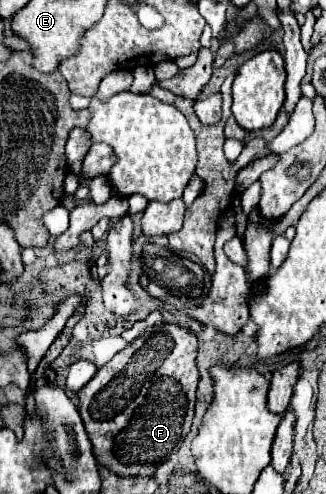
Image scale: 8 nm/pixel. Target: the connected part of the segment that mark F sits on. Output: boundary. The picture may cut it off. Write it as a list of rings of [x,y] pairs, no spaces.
[[[164,324],[162,328],[146,332],[144,338],[132,340],[78,392],[78,410],[92,440],[94,454],[98,462],[104,464],[112,474],[136,476],[148,472],[180,448],[184,436],[190,432],[190,424],[194,418],[198,384],[196,354],[198,338],[192,332],[176,324]]]

